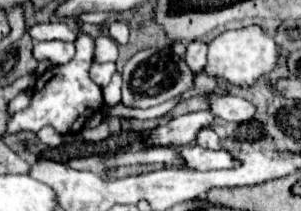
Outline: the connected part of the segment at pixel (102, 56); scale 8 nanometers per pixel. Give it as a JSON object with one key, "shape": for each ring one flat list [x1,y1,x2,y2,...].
{"shape":[[96,37,96,53,94,59,98,63,116,61,118,59,118,43,112,37]]}

